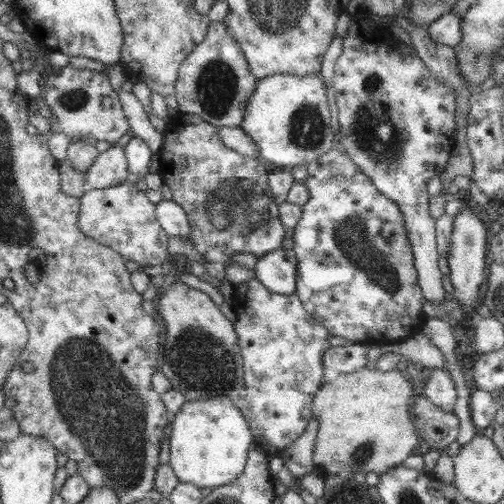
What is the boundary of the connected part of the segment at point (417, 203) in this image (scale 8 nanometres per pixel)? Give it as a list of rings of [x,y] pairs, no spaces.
[[[364,7],[349,17],[347,34],[342,38],[341,54],[335,59],[331,88],[333,102],[337,108],[339,125],[336,143],[349,161],[358,168],[371,185],[389,200],[395,202],[403,215],[407,240],[410,242],[413,264],[416,270],[417,285],[424,301],[441,301],[444,290],[441,287],[441,272],[437,269],[438,251],[436,250],[434,219],[427,211],[426,185],[429,178],[438,176],[445,168],[454,147],[455,130],[455,90],[437,82],[419,57],[398,52],[399,44],[390,33],[373,26]]]

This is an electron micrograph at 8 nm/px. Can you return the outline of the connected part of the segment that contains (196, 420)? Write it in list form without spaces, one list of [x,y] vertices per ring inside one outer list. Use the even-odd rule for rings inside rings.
[[[219,394],[207,400],[187,401],[171,426],[169,464],[180,482],[211,489],[231,484],[242,474],[247,452],[255,440],[247,419],[227,396]]]

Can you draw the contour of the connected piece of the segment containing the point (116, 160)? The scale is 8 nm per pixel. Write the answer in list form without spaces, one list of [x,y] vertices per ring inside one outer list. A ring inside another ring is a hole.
[[[113,144],[86,172],[86,181],[92,189],[126,185],[130,174],[128,168],[126,148]]]

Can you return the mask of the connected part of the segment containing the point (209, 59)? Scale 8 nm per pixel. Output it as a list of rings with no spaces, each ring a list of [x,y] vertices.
[[[210,21],[205,38],[182,64],[176,84],[177,109],[217,128],[239,127],[243,124],[247,100],[257,84],[238,41],[222,22]]]

